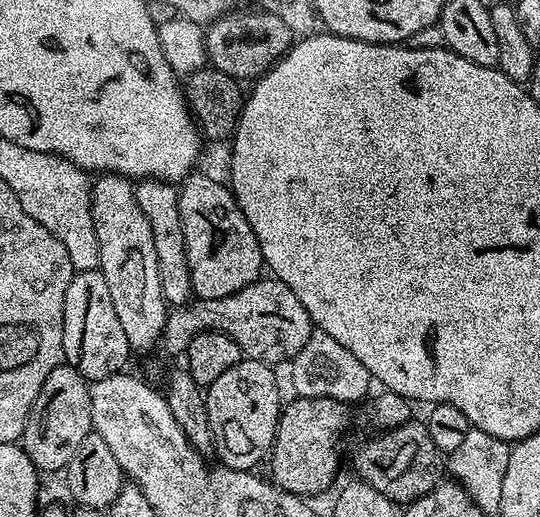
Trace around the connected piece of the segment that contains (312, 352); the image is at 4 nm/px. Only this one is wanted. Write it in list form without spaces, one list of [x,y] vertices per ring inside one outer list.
[[[313,329],[310,340],[306,340],[306,348],[298,352],[298,356],[290,363],[292,369],[292,386],[301,398],[326,397],[330,400],[352,404],[358,398],[364,397],[368,389],[374,386],[372,374],[361,364],[350,351],[342,348],[334,336],[325,330]]]

